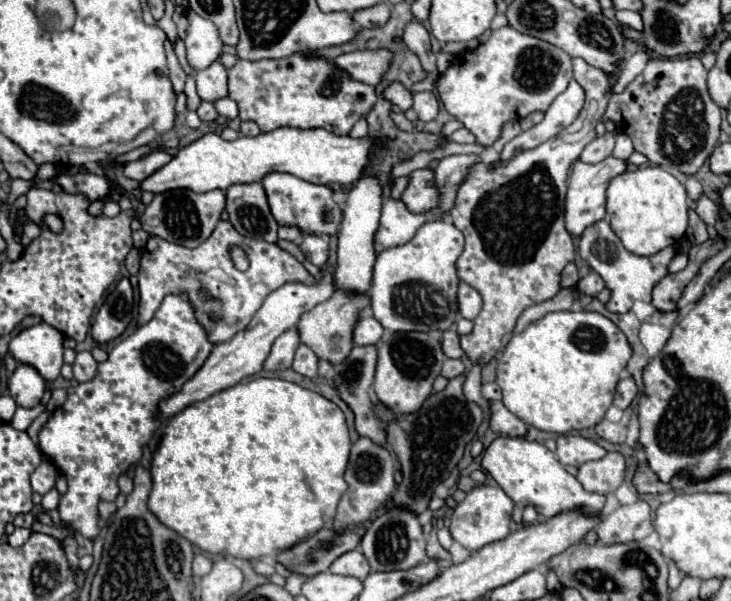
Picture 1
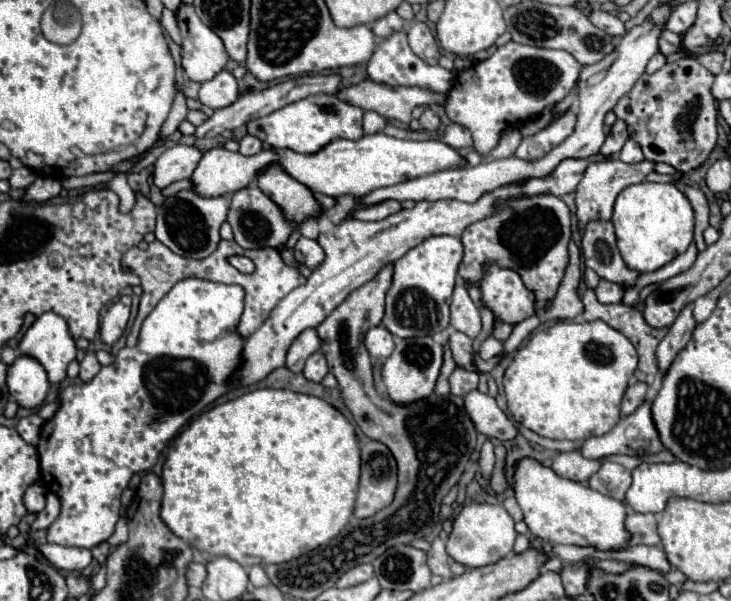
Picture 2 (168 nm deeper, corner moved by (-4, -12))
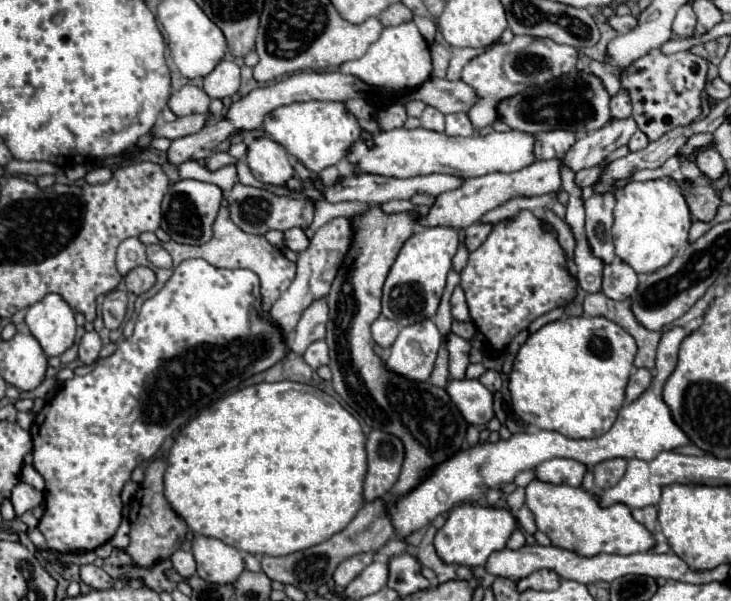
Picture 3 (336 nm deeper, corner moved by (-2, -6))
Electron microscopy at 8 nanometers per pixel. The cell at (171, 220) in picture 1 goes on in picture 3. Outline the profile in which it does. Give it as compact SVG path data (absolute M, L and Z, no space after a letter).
M178 180L170 186L162 200L162 224L160 228L180 244L200 246L212 238L212 224L216 220L218 208L222 204L222 190L216 184L206 184L200 180Z

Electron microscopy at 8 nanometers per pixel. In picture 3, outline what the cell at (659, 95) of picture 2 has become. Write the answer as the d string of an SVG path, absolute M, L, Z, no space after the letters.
M660 50L650 52L636 60L620 76L622 88L632 100L632 118L636 126L648 136L650 142L658 140L662 134L676 126L688 126L702 114L702 92L706 86L708 62L690 52L676 52L670 56L660 54Z

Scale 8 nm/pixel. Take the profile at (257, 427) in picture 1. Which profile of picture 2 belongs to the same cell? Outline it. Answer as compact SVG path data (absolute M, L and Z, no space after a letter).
M258 388L252 392L246 392L234 400L228 400L224 404L214 406L212 410L200 414L194 422L190 422L170 444L166 464L162 470L162 484L164 484L164 498L162 498L162 520L166 526L182 540L186 540L192 548L198 548L200 552L208 556L228 556L242 566L250 564L282 564L290 562L312 548L318 548L320 544L326 544L334 536L342 532L342 528L348 524L356 492L358 492L358 480L360 480L360 448L356 440L354 426L346 420L342 412L338 412L334 406L324 402L322 398L292 392L292 390L274 390L274 388Z

